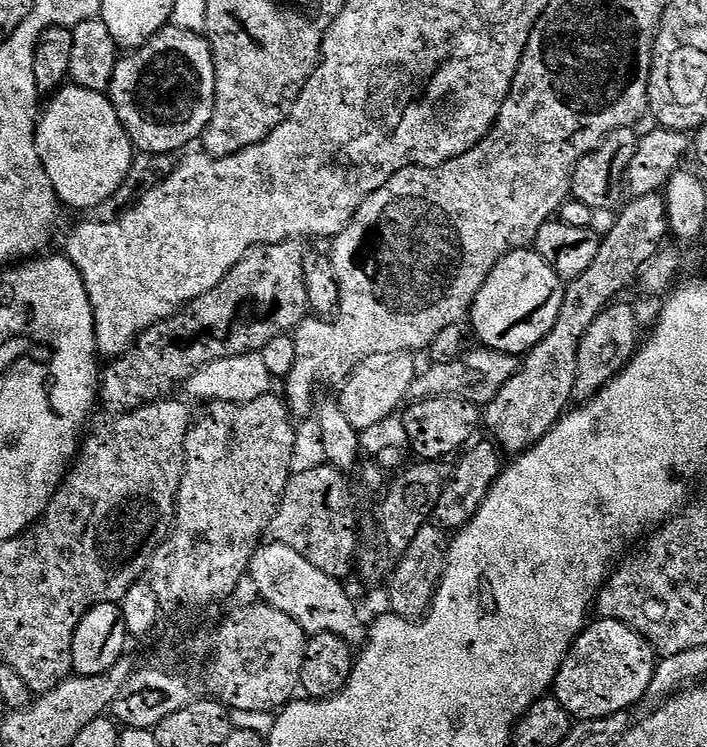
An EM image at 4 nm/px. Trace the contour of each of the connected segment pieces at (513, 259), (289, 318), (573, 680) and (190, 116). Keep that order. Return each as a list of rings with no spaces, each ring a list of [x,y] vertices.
[[[534,250],[510,252],[497,262],[478,290],[470,311],[471,331],[485,349],[519,357],[554,326],[563,297],[560,278]]]
[[[296,242],[283,244],[260,244],[252,248],[232,267],[222,282],[206,294],[185,304],[179,312],[150,326],[140,333],[127,350],[111,361],[108,369],[103,369],[98,380],[98,400],[111,414],[137,412],[147,404],[157,403],[167,397],[175,384],[183,385],[189,376],[200,368],[220,359],[232,356],[259,353],[271,339],[291,333],[309,315],[308,295],[304,286],[304,262],[306,253]]]
[[[594,620],[572,643],[554,683],[555,700],[577,721],[604,720],[631,709],[631,704],[638,703],[644,691],[652,688],[654,652],[644,637],[617,620]]]
[[[163,28],[141,48],[117,59],[106,95],[137,153],[164,156],[197,143],[208,129],[216,101],[212,48],[199,32]]]

